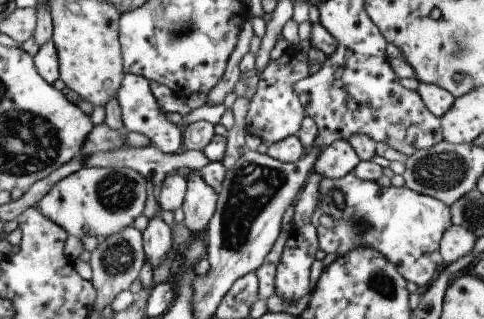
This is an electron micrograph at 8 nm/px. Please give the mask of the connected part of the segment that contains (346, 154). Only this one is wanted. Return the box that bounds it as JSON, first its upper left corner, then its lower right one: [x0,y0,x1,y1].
[312,141,359,179]

